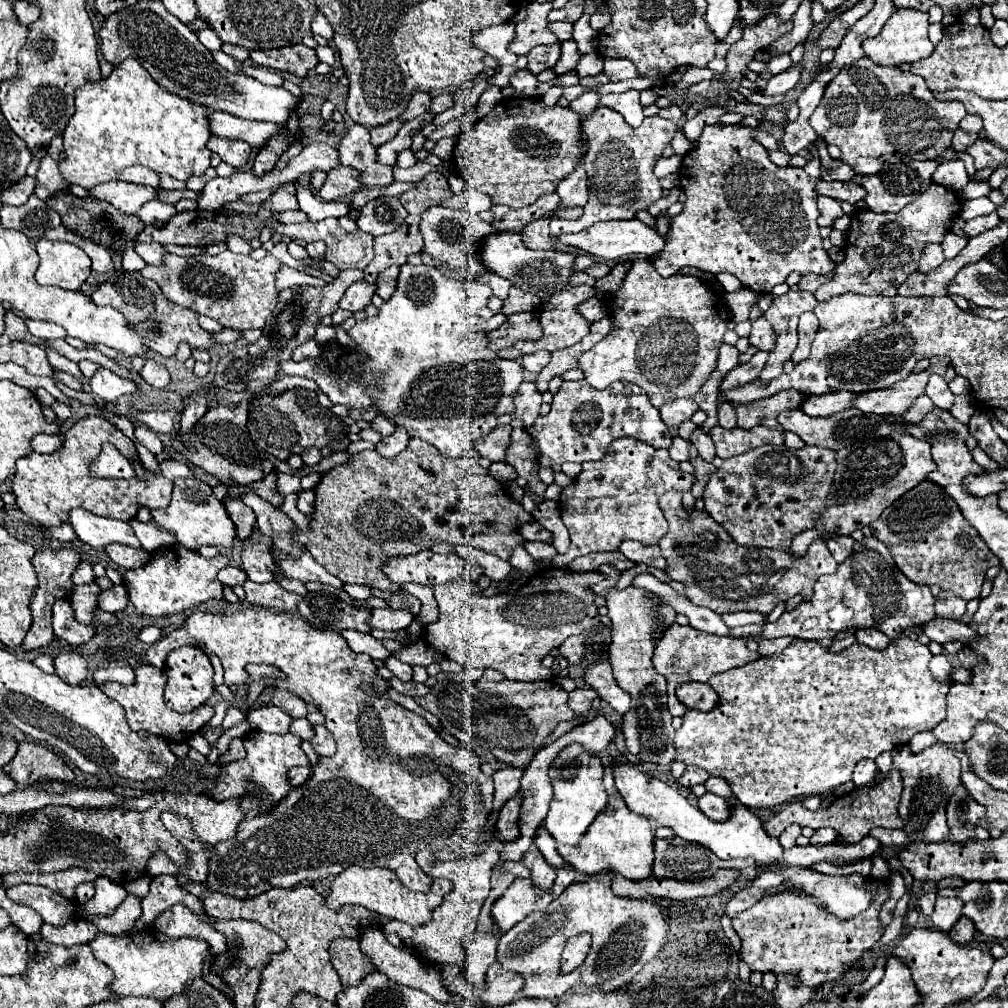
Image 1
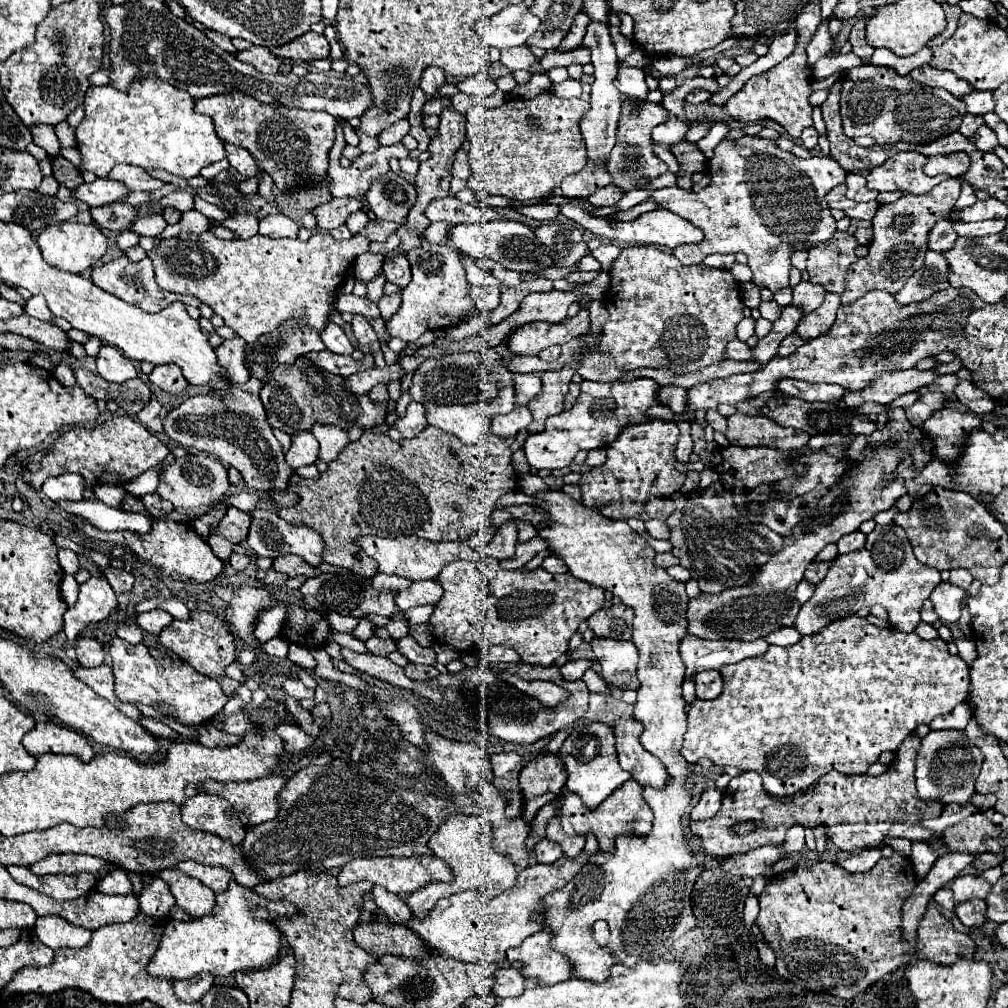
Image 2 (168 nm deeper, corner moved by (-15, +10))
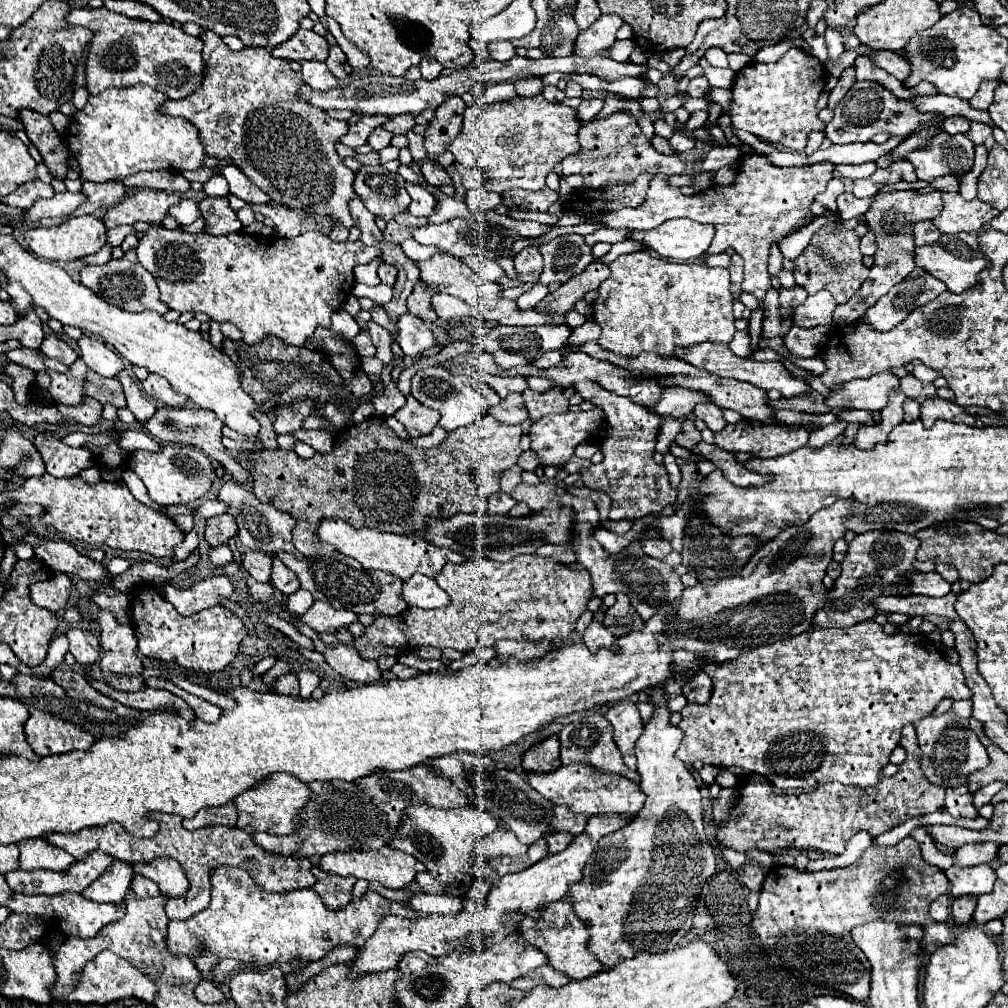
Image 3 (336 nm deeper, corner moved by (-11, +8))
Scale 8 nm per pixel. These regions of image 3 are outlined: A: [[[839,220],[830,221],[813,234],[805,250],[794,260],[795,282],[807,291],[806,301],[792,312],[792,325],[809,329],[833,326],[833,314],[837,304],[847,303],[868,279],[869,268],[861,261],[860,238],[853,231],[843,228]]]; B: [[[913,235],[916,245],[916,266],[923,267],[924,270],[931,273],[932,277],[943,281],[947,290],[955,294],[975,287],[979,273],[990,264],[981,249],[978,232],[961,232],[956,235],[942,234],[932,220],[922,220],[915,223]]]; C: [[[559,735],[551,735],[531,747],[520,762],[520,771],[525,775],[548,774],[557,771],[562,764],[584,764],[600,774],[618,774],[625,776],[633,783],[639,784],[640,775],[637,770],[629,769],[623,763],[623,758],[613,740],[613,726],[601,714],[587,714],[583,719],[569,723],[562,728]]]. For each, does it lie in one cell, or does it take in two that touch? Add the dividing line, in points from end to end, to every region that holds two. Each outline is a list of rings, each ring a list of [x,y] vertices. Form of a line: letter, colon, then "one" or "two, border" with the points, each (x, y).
A: two, border (808, 295), (826, 289), (838, 303)
B: two, border (941, 233), (935, 242), (916, 246)
C: two, border (558, 735), (559, 760), (562, 763)

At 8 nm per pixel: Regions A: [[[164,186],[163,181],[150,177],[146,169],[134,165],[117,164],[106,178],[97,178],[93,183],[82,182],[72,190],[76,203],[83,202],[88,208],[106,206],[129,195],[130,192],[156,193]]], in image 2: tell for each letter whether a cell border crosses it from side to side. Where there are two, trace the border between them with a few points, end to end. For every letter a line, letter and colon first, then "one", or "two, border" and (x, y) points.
A: two, border (105, 178), (118, 180), (130, 191)

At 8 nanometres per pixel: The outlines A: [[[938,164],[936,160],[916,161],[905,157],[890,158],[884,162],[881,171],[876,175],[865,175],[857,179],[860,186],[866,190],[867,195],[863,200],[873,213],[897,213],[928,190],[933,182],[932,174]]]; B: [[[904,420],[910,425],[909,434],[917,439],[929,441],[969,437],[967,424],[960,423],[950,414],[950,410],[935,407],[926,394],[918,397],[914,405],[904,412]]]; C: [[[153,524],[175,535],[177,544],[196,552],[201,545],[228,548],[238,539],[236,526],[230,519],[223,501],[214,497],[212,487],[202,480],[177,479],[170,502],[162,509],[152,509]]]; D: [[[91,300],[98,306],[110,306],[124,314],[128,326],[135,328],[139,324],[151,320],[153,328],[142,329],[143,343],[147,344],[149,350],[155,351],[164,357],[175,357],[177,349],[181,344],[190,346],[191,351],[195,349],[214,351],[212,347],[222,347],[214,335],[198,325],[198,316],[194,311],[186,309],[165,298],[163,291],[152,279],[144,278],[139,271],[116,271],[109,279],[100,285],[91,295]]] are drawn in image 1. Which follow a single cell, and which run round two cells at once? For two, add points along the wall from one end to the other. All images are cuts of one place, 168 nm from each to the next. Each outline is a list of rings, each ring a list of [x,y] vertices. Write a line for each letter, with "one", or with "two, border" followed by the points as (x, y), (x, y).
A: one
B: two, border (935, 409), (932, 409), (917, 424), (913, 423), (910, 425)
C: one
D: one

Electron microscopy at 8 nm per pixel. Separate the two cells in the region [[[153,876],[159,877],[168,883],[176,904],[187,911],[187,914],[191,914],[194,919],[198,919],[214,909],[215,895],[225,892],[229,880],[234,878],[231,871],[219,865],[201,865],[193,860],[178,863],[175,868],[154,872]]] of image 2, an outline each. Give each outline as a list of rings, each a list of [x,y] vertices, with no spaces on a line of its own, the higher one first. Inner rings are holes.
[[[193,860],[178,863],[175,868],[186,873],[188,877],[201,881],[203,885],[212,889],[216,894],[225,892],[229,880],[234,878],[231,871],[219,865],[201,865]]]
[[[176,868],[154,872],[153,876],[168,883],[176,904],[187,911],[187,914],[191,914],[194,919],[214,909],[216,893],[201,881],[188,877],[186,873]]]

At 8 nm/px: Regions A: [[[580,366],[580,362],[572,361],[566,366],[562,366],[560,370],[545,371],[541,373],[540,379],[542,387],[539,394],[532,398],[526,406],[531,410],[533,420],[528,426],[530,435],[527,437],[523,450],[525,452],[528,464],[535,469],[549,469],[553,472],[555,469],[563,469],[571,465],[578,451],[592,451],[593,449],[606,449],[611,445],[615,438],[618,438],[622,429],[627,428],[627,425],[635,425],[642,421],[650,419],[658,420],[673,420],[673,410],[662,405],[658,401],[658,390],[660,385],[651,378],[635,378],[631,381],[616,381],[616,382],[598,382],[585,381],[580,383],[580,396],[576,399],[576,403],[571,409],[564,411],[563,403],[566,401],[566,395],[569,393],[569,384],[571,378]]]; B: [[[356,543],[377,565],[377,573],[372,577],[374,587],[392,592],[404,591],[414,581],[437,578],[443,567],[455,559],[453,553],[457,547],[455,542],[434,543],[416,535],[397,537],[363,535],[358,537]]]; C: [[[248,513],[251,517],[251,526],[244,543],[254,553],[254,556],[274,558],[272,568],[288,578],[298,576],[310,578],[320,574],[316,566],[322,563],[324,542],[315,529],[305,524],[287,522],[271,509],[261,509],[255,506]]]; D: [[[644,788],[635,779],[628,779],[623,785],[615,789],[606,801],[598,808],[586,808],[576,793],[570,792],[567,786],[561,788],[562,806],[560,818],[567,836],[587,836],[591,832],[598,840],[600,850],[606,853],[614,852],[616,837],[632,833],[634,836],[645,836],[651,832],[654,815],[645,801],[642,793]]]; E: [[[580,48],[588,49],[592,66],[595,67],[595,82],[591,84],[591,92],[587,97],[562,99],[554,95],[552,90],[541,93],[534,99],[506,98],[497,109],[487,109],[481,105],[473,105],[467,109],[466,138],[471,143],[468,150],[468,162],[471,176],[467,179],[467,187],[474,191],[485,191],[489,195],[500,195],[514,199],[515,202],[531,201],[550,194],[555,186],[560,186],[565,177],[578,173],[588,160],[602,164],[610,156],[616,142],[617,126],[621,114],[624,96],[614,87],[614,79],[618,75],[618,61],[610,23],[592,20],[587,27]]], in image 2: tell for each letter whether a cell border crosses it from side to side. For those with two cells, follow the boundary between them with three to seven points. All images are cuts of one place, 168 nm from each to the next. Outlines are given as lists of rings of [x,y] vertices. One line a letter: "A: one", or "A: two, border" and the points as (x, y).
A: two, border (564, 411), (552, 414), (539, 431), (530, 434)
B: two, border (377, 573), (383, 572), (385, 574), (404, 576), (412, 581)
C: two, border (274, 558), (281, 554), (293, 553), (315, 567)
D: one
E: two, border (588, 99), (589, 108), (582, 115), (579, 122), (579, 131), (582, 134), (588, 159)

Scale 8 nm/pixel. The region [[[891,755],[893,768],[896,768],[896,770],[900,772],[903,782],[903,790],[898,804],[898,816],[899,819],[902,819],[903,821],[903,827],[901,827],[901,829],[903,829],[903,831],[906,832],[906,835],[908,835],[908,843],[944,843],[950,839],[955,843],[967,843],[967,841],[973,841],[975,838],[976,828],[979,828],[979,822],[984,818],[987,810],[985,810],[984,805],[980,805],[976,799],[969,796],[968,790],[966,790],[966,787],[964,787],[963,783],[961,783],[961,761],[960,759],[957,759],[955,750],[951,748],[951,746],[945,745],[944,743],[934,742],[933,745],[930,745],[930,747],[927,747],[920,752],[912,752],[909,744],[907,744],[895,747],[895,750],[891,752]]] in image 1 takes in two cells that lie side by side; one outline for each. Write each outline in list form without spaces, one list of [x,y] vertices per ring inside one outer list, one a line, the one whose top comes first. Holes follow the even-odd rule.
[[[934,742],[920,752],[912,752],[909,744],[895,747],[891,752],[893,768],[900,772],[903,790],[898,804],[898,816],[903,821],[903,829],[908,835],[908,843],[944,843],[950,840],[950,832],[946,818],[946,807],[949,799],[961,782],[961,761],[957,759],[955,750],[944,743]]]
[[[959,783],[946,807],[946,818],[950,839],[955,843],[967,843],[975,838],[976,828],[986,815],[984,805],[968,794],[963,783]]]

